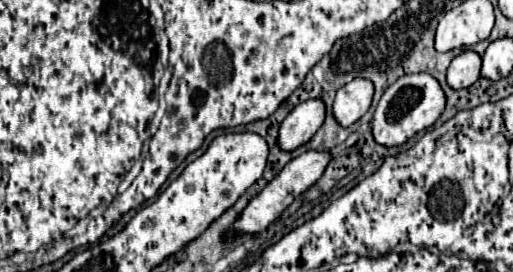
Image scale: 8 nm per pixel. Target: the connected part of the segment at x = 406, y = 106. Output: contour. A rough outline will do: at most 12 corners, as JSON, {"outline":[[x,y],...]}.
{"outline":[[429,73],[403,75],[383,93],[375,141],[399,147],[445,111]]}

